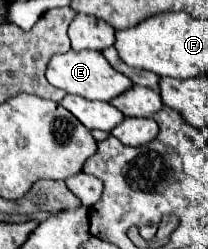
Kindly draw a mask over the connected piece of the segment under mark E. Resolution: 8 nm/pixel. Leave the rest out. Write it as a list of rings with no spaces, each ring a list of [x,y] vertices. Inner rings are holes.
[[[69,50],[67,54],[57,54],[51,58],[49,66],[47,66],[47,80],[69,92],[69,94],[77,94],[77,96],[83,96],[83,98],[89,98],[89,100],[103,100],[103,102],[111,102],[113,98],[117,98],[119,94],[123,94],[125,90],[129,90],[133,86],[133,82],[117,72],[101,52],[95,52],[95,50],[83,50],[83,52],[75,52],[75,50]]]

